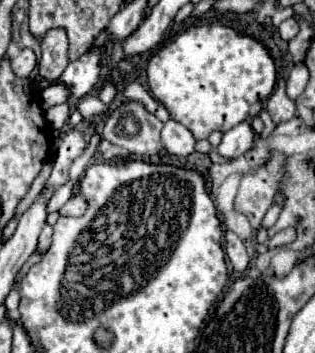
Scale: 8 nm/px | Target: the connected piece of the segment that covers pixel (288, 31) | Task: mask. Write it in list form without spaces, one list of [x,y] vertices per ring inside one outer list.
[[[291,16],[291,18],[287,18],[285,22],[279,24],[279,34],[281,34],[281,38],[285,42],[289,42],[291,38],[295,38],[297,32],[299,32],[299,22],[295,20],[295,16]]]

